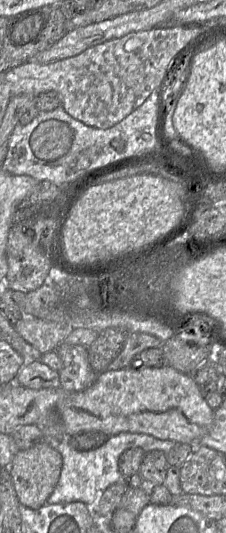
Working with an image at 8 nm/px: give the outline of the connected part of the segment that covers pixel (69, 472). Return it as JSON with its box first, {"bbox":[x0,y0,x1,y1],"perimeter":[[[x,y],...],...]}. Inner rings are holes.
{"bbox":[47,432,175,506],"perimeter":[[[124,432],[109,436],[106,442],[96,449],[78,451],[70,445],[69,438],[60,441],[56,448],[62,457],[62,469],[57,485],[47,500],[48,504],[82,502],[93,506],[107,488],[122,479],[118,460],[124,451],[140,448],[144,452],[159,450],[167,453],[175,445],[173,441],[161,440],[147,434]]]}

